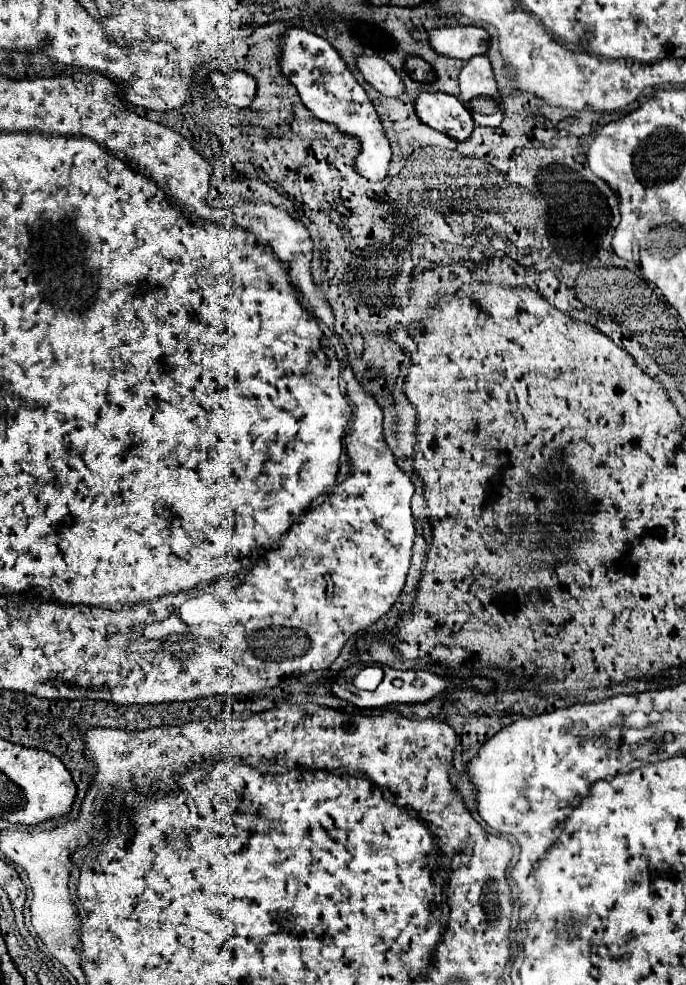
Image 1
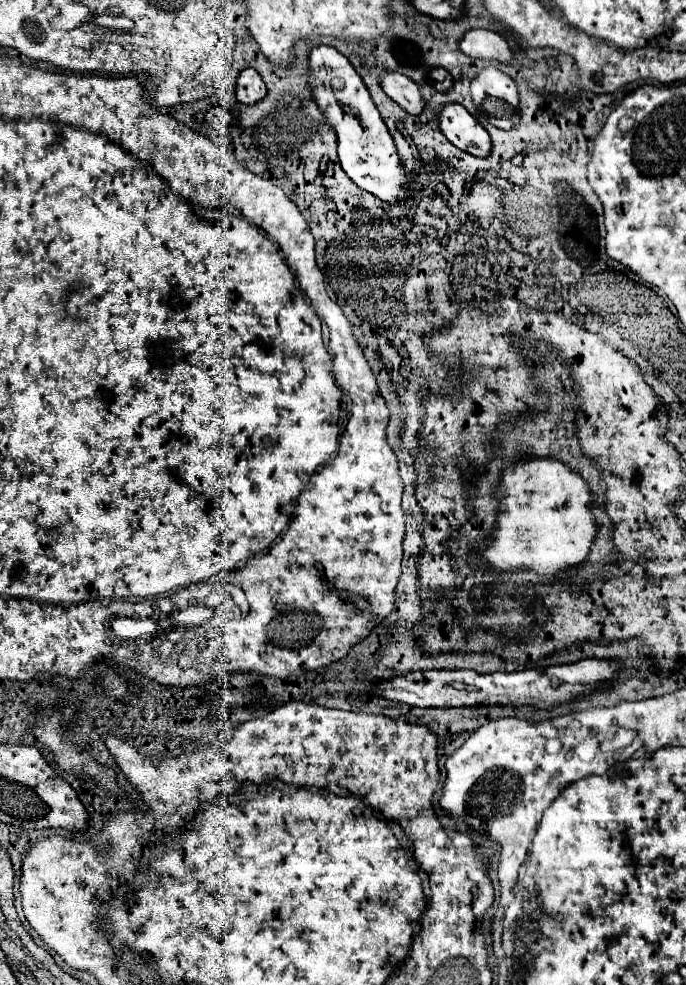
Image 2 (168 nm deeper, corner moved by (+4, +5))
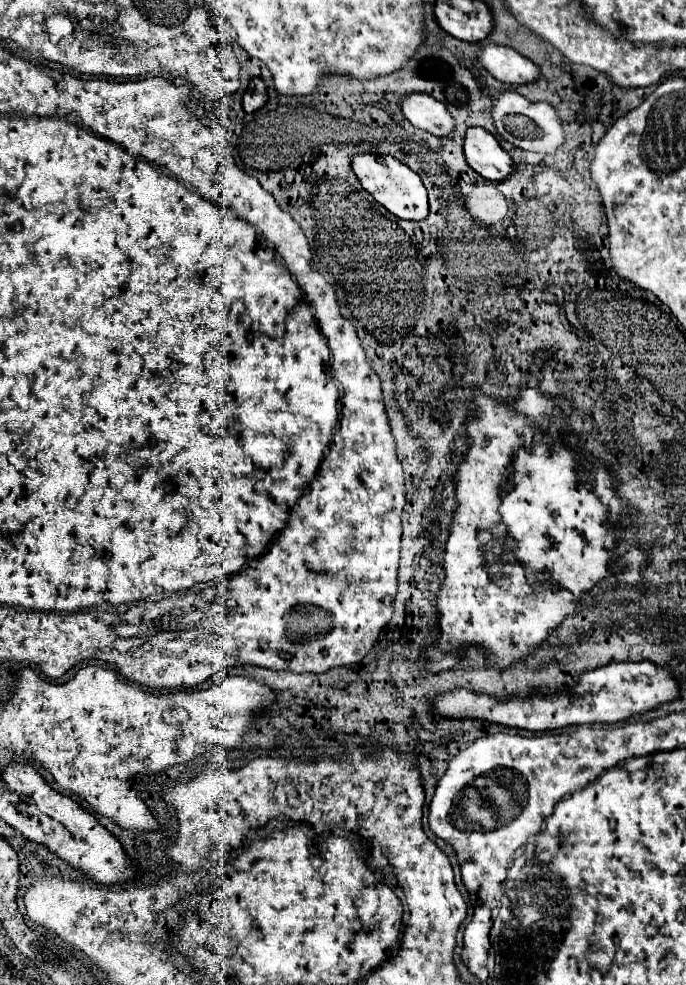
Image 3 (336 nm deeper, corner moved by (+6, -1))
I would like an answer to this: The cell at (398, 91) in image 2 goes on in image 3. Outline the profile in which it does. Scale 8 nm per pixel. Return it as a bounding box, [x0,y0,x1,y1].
[402,94,456,136]

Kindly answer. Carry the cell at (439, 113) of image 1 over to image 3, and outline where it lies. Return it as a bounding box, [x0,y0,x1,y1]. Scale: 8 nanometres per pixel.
[464,128,516,182]

